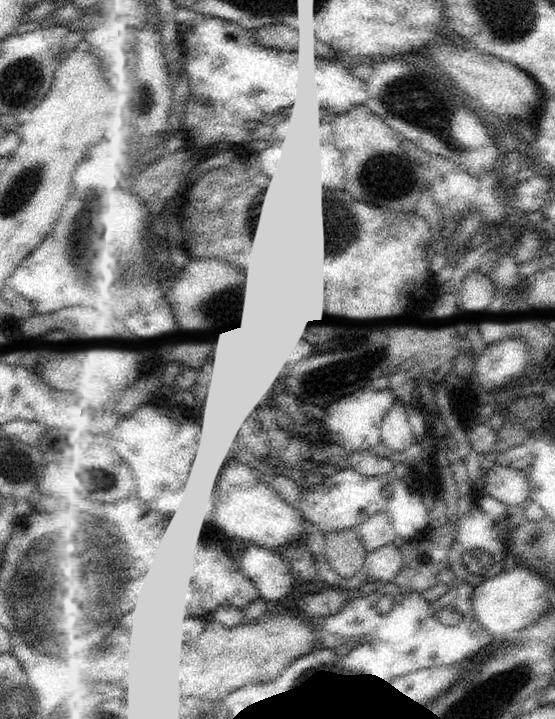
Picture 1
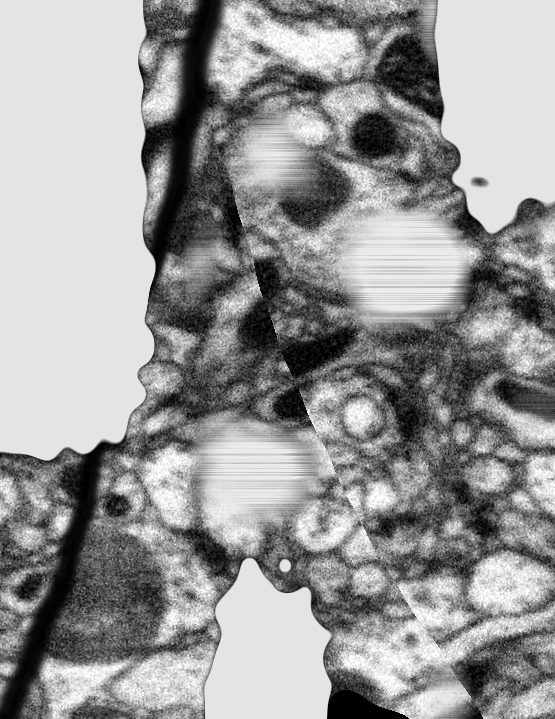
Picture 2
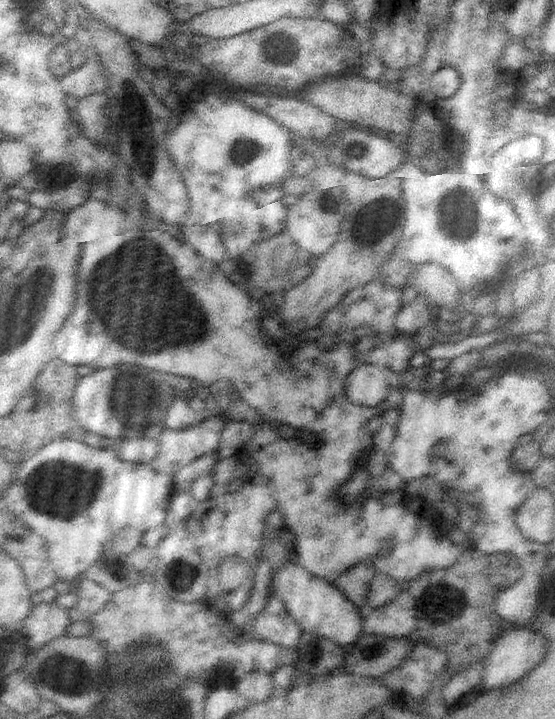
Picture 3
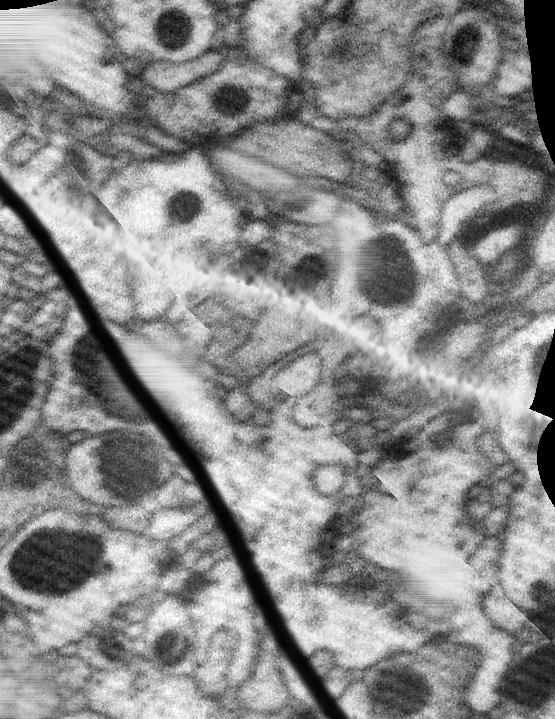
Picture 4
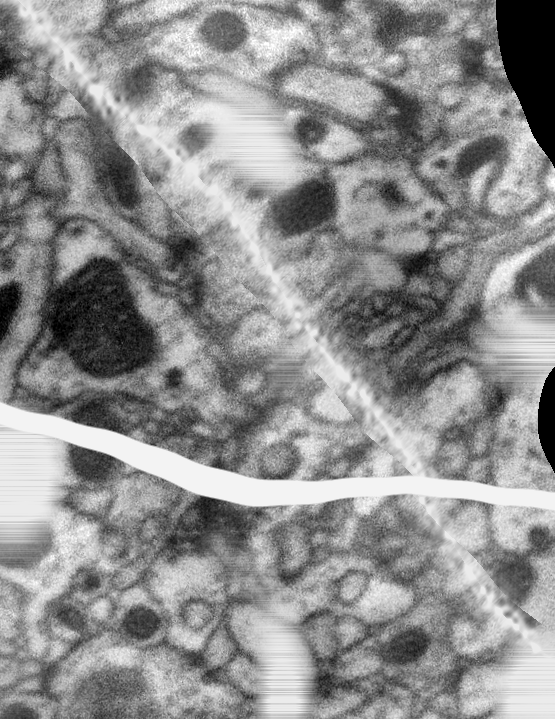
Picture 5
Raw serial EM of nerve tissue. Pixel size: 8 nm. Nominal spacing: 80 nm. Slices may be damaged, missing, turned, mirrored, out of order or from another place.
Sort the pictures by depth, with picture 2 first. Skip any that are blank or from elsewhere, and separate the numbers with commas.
2, 1, 5, 3, 4

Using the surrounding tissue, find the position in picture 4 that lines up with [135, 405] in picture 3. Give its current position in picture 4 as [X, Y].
[127, 475]

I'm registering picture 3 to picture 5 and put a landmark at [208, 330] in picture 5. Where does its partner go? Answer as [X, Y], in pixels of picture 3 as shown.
[249, 308]

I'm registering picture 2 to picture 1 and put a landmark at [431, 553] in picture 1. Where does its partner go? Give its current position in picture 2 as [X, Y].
[404, 537]

